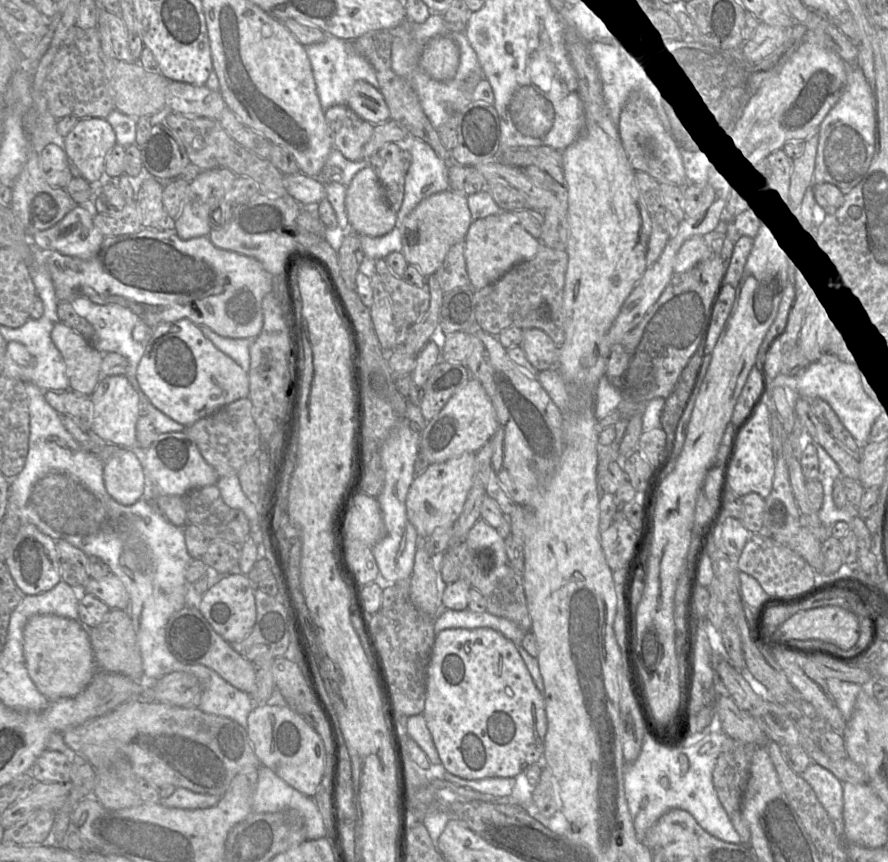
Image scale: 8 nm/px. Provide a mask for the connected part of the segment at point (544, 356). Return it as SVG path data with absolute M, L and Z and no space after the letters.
M537 328L524 329L520 346L538 371L548 370L554 365L558 347L544 331Z

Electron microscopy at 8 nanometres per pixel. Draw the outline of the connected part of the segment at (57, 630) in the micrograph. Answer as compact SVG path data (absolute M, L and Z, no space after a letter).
M53 614L35 615L24 628L24 659L38 691L50 702L78 695L95 675L88 629L79 620Z

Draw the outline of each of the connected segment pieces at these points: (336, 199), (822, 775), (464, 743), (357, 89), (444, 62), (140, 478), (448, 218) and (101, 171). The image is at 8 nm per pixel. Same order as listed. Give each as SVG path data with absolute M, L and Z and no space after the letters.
M333 148L316 177L326 190L327 199L335 211L338 225L344 230L350 229L346 212L348 186L355 174L367 166L370 166L368 159L351 161L338 149Z
M812 762L800 776L810 784L834 823L837 834L842 836L843 783L830 770L815 762Z
M452 628L439 632L427 668L426 699L422 712L444 769L459 778L512 777L532 764L543 763L547 730L544 699L516 645L491 628Z
M363 80L355 82L352 86L348 96L348 106L359 117L373 125L383 124L391 119L382 93Z
M436 36L429 40L421 53L420 67L438 81L452 80L460 63L460 51L450 36Z
M120 449L104 463L106 490L122 505L133 505L145 497L146 477L138 449Z
M448 189L426 197L406 216L402 223L402 253L407 263L419 269L425 277L437 273L449 249L454 244L464 241L472 221L466 195Z
M83 118L63 137L63 150L94 186L105 180L105 157L116 143L115 131L106 119Z

